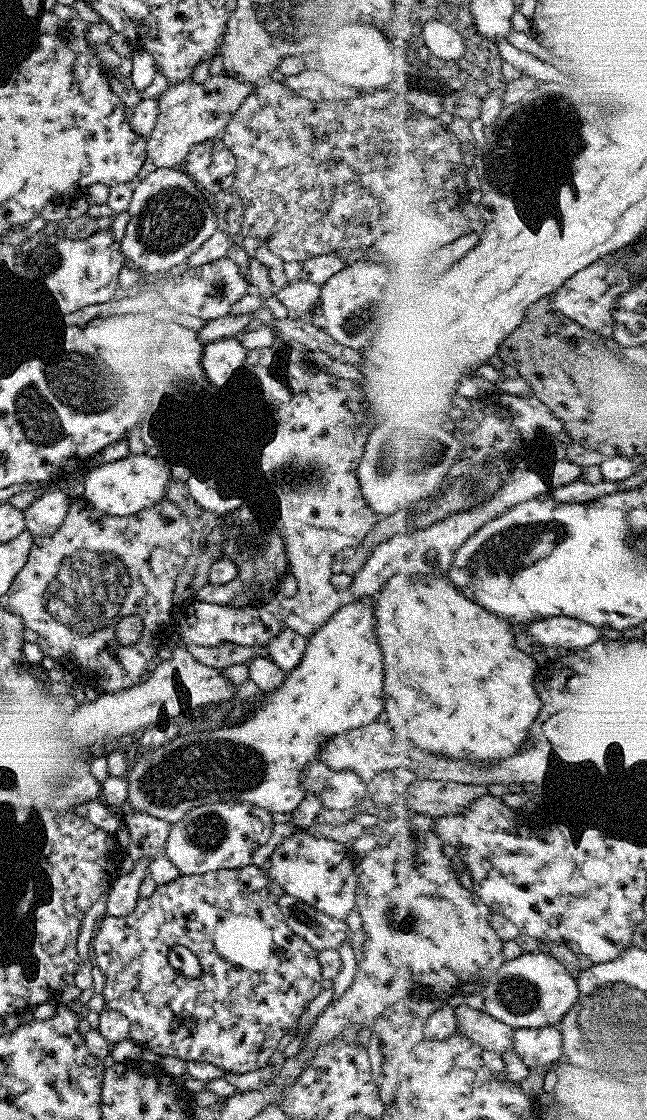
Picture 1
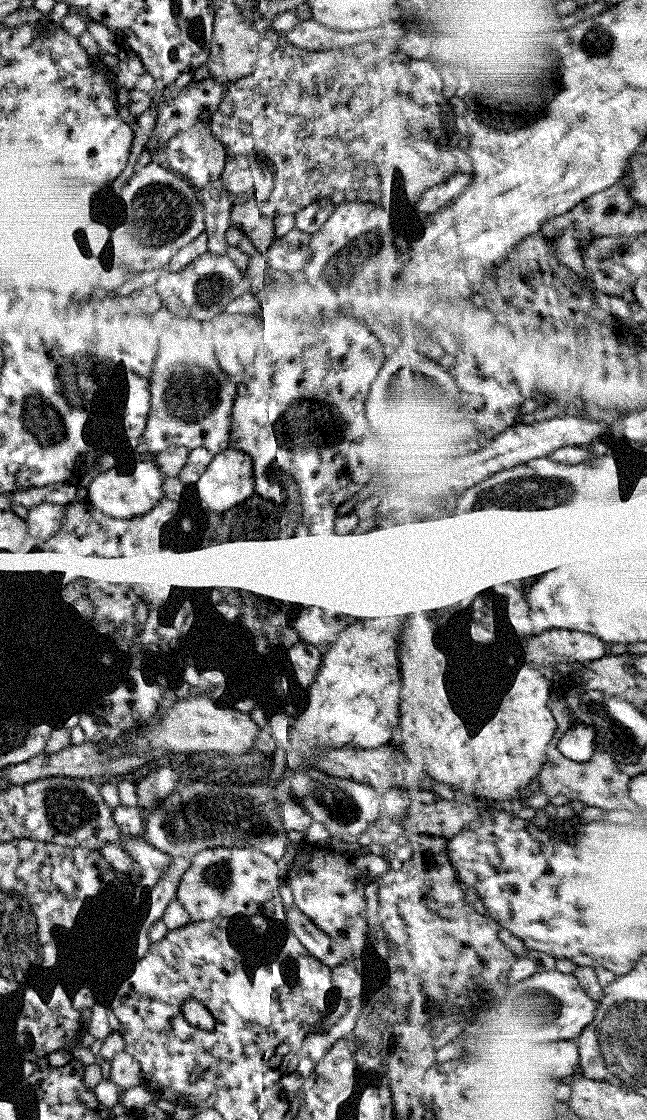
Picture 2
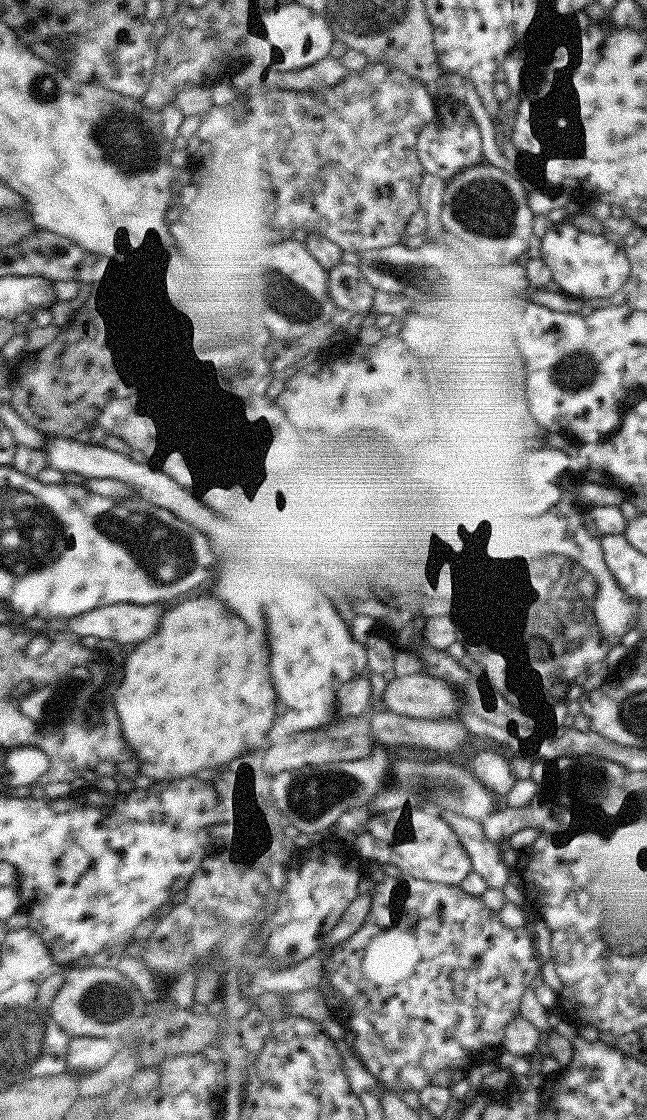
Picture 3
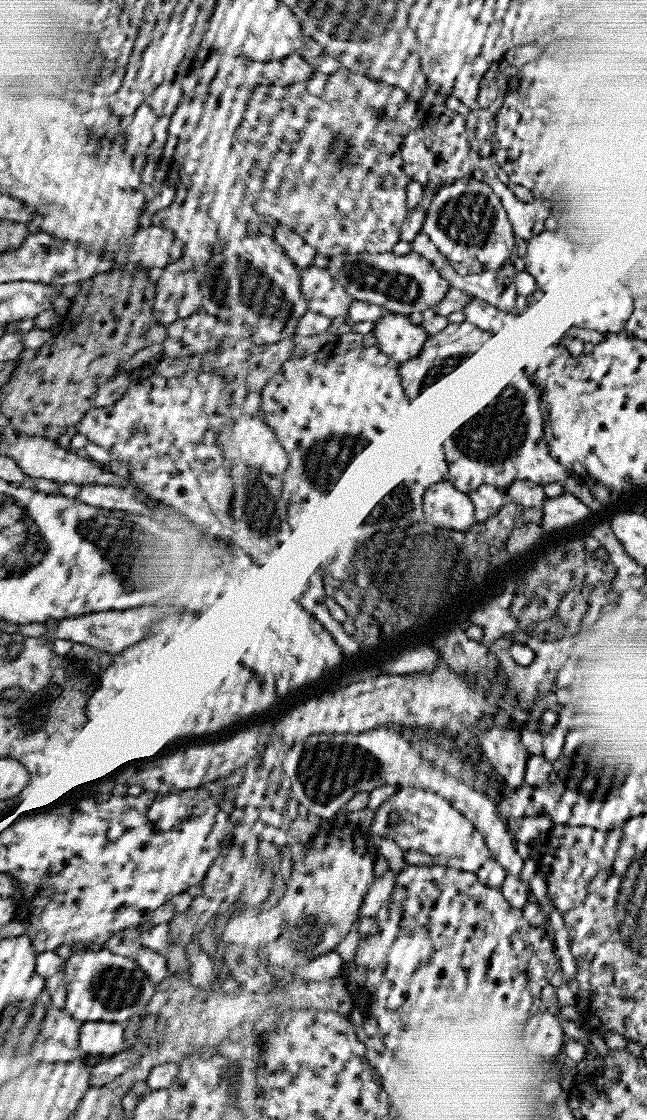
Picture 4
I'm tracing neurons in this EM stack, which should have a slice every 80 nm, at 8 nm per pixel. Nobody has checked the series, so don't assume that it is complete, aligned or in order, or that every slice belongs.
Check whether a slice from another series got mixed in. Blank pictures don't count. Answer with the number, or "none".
none

